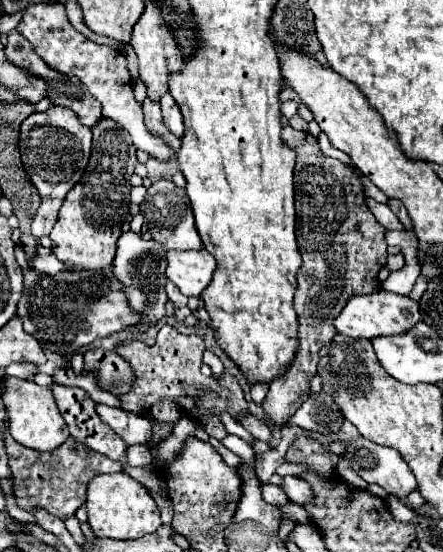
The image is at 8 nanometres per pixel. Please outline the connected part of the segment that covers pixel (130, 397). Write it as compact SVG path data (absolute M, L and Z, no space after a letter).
M163 325L155 345L145 345L143 341L131 339L115 345L115 353L125 357L125 361L137 373L133 387L129 393L119 395L121 409L145 415L153 403L157 401L173 401L183 413L191 415L199 427L203 427L209 437L223 441L227 437L227 429L221 421L221 413L227 411L235 421L239 417L251 415L247 409L247 401L243 389L231 373L223 373L219 377L205 377L201 373L201 355L203 355L203 339L199 335L181 335L175 327Z

